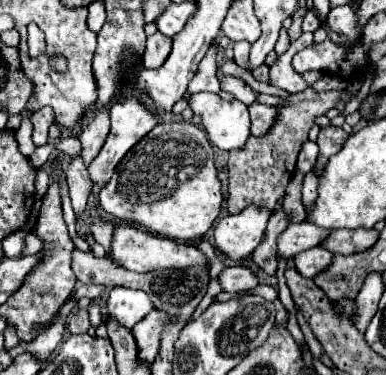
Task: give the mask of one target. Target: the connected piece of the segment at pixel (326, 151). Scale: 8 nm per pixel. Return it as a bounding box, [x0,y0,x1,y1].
[312,125,348,177]

